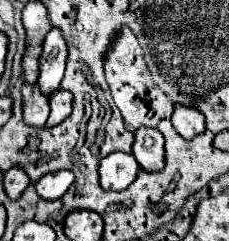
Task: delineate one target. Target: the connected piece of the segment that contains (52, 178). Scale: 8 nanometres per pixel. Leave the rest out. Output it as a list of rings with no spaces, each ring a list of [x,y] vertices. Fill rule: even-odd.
[[[55,171],[55,173],[47,173],[43,175],[37,183],[35,189],[43,199],[61,199],[65,195],[65,191],[71,187],[71,183],[75,181],[73,171]]]

